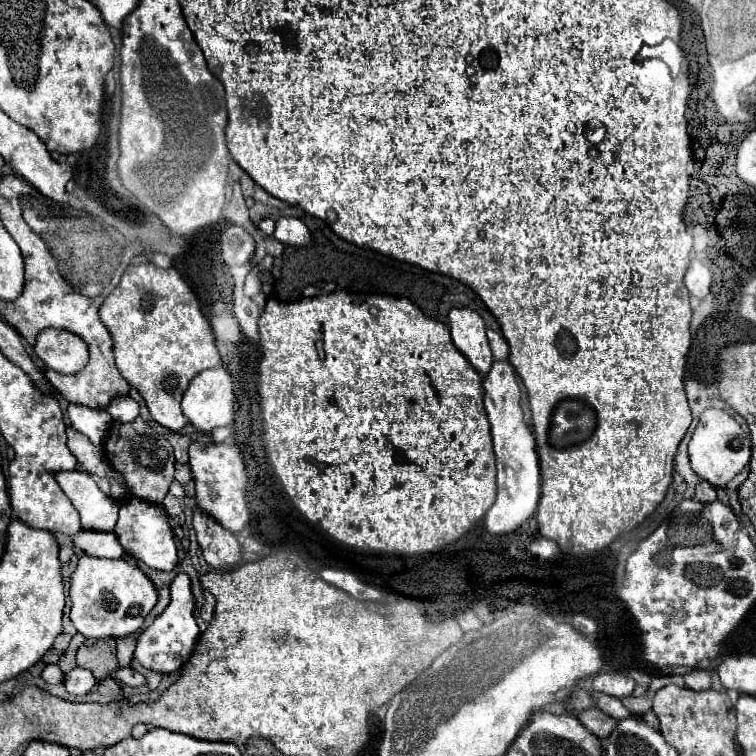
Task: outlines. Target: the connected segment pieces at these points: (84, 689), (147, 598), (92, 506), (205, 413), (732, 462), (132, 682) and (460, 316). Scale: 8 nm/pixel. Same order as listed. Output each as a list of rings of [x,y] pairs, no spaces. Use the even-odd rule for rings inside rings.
[[[74,668],[64,678],[64,686],[66,686],[68,694],[76,694],[76,696],[88,694],[94,684],[96,684],[96,680],[94,680],[92,672],[84,670],[84,668]]]
[[[82,556],[78,560],[78,568],[72,574],[70,584],[72,584],[70,586],[70,600],[72,600],[70,620],[84,638],[92,638],[92,640],[124,638],[138,632],[146,616],[158,602],[158,592],[154,582],[136,564],[128,564],[126,560]],[[100,578],[106,578],[106,590],[100,594],[102,596],[100,600],[104,600],[106,604],[102,602],[92,606],[92,602],[96,602],[96,582],[100,582]]]
[[[84,470],[60,471],[54,476],[66,496],[72,496],[72,504],[80,510],[83,529],[112,532],[118,518],[118,502],[102,494],[92,476]]]
[[[220,366],[200,372],[188,386],[182,398],[182,412],[190,424],[200,432],[210,432],[218,426],[232,426],[234,422],[234,382],[232,376]]]
[[[718,408],[704,410],[700,424],[694,430],[694,436],[690,440],[688,452],[690,452],[692,470],[700,478],[712,482],[714,486],[728,484],[736,474],[740,474],[748,466],[750,456],[752,456],[750,436],[740,428],[740,424],[730,414],[726,414],[724,410],[718,410]]]
[[[120,668],[116,674],[112,674],[112,678],[120,678],[126,686],[144,686],[146,684],[146,678],[132,668]]]
[[[452,308],[448,312],[448,326],[456,348],[484,376],[488,372],[488,366],[492,366],[494,358],[488,346],[482,316],[470,308]]]

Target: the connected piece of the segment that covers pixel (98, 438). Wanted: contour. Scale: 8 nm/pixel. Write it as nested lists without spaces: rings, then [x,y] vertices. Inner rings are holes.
[[[71,403],[67,410],[70,424],[86,434],[94,446],[102,446],[104,438],[108,434],[108,426],[112,424],[112,418],[106,410],[92,410],[88,406]]]

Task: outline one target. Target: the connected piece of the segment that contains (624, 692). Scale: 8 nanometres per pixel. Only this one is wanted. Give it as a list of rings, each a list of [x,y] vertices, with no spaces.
[[[600,672],[598,676],[594,676],[592,688],[596,692],[602,692],[614,698],[626,698],[626,696],[632,696],[636,682],[620,672]]]

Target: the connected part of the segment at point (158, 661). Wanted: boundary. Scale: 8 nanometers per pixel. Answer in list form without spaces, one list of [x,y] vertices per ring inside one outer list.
[[[178,572],[172,586],[170,586],[170,604],[168,608],[140,634],[134,658],[148,670],[156,670],[162,674],[176,672],[192,654],[194,644],[198,640],[200,628],[194,618],[196,600],[190,590],[190,576],[186,572]]]

